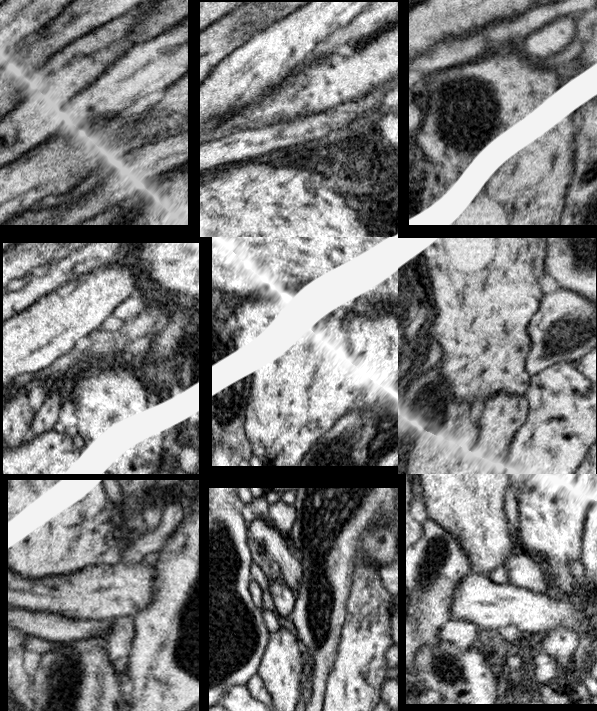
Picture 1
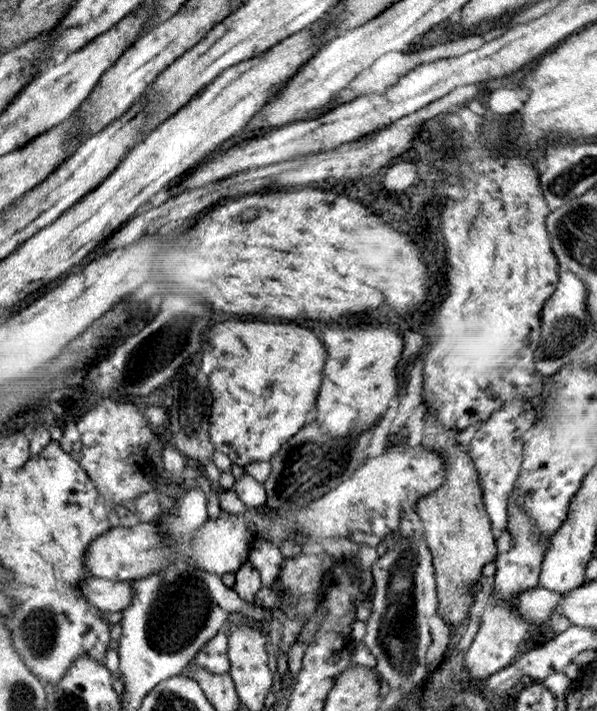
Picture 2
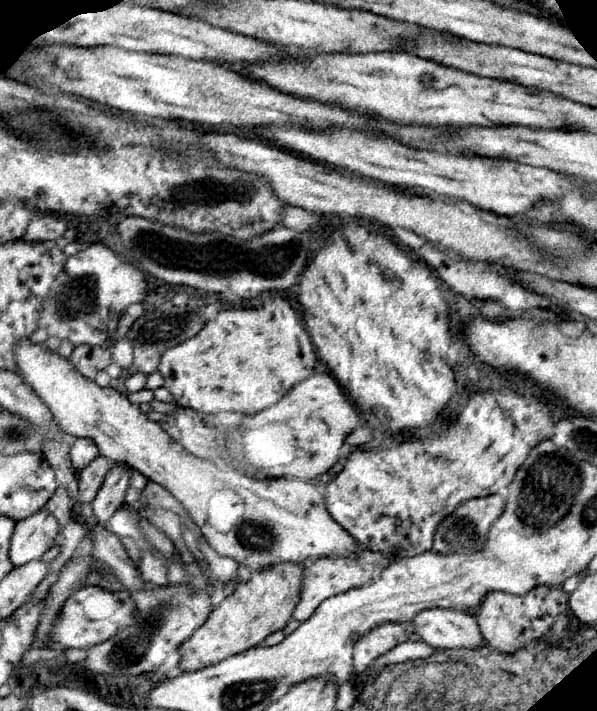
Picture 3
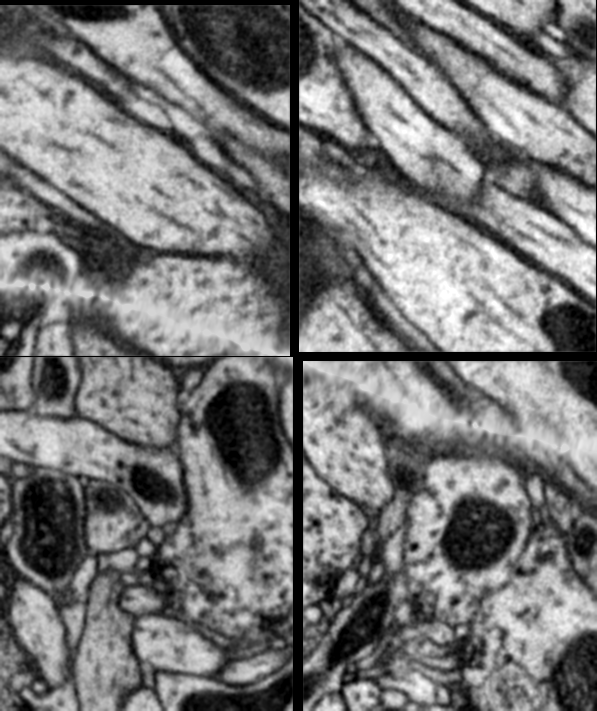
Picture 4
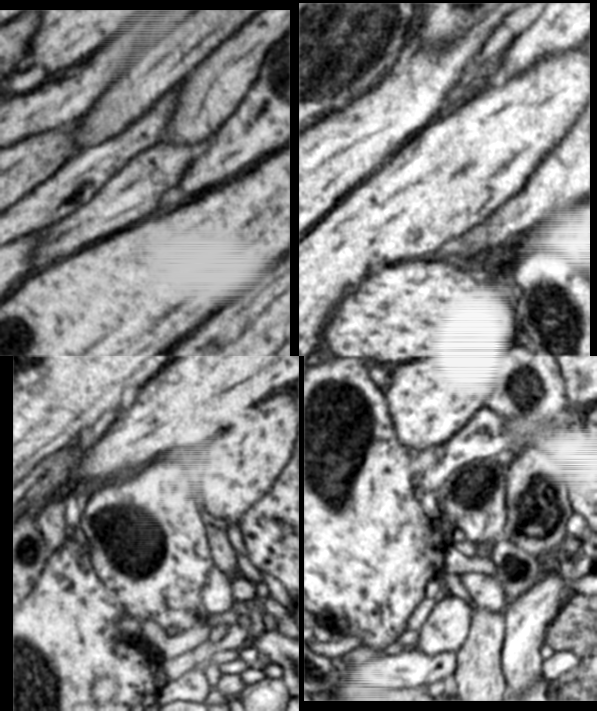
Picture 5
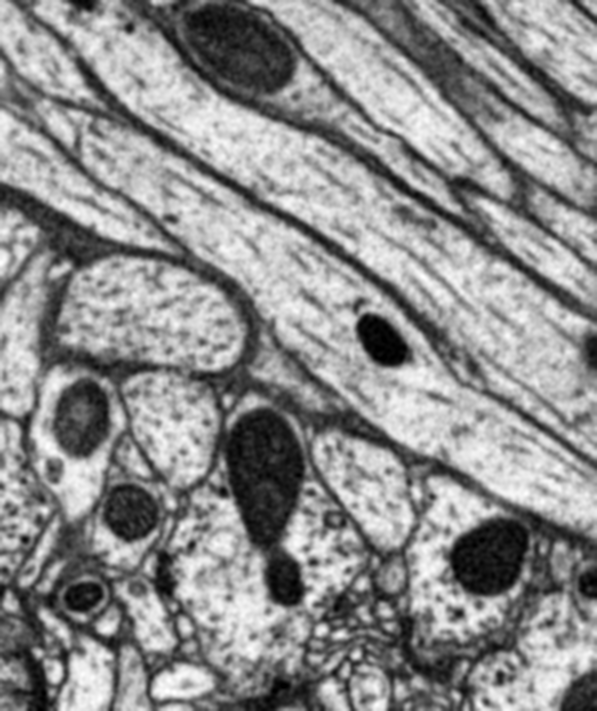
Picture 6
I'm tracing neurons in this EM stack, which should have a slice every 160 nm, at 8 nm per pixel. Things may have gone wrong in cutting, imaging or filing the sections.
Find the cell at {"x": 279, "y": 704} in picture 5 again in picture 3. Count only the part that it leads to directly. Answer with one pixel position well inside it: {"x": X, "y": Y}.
{"x": 17, "y": 485}

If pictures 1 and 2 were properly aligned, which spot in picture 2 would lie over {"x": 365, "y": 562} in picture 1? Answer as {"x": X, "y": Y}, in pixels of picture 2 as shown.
{"x": 345, "y": 525}

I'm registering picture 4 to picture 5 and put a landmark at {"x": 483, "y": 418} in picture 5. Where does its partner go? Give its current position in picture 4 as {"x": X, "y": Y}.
{"x": 101, "y": 433}

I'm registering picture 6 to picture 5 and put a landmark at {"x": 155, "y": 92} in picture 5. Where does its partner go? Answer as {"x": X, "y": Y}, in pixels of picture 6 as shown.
{"x": 441, "y": 85}

